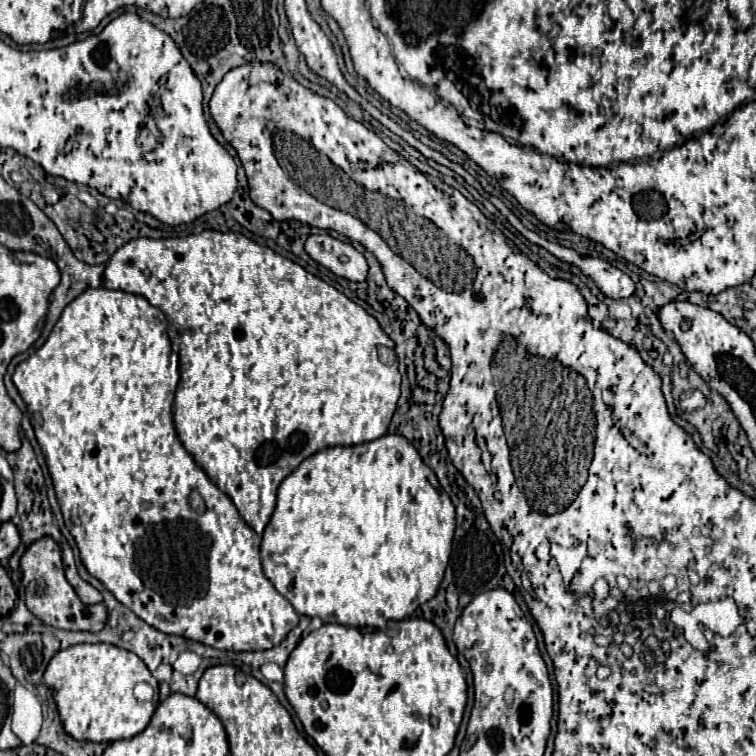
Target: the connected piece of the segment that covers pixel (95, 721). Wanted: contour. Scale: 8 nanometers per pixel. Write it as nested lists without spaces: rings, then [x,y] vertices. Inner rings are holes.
[[[81,643],[57,651],[43,675],[51,689],[65,731],[79,741],[111,743],[139,735],[151,721],[157,681],[131,651],[109,643]]]

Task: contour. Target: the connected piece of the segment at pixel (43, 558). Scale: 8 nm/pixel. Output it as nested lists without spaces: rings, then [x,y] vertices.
[[[43,537],[27,547],[21,557],[21,573],[23,573],[23,587],[25,587],[25,603],[27,609],[39,617],[45,625],[67,629],[67,631],[91,631],[97,633],[107,623],[107,607],[105,603],[85,605],[77,597],[75,589],[65,579],[65,569],[61,561],[61,547],[51,539]]]

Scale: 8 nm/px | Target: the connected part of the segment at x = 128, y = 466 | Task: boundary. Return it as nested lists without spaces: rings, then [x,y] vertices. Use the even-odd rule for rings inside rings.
[[[105,287],[87,289],[63,309],[47,341],[31,357],[27,357],[15,367],[13,377],[15,377],[17,391],[27,403],[27,409],[31,413],[31,425],[35,429],[35,437],[43,449],[49,473],[53,477],[55,493],[57,493],[57,499],[63,511],[65,525],[75,537],[75,543],[81,553],[81,561],[87,567],[87,571],[95,575],[117,597],[117,601],[121,601],[137,617],[141,617],[151,627],[163,633],[195,639],[195,641],[201,641],[203,645],[223,649],[223,651],[263,651],[263,649],[271,649],[279,645],[285,639],[285,635],[299,623],[299,615],[293,609],[293,605],[283,595],[279,595],[273,583],[263,575],[261,559],[259,559],[261,535],[253,533],[253,529],[245,525],[233,501],[225,493],[221,493],[217,485],[207,477],[207,473],[193,461],[193,457],[185,451],[185,447],[181,445],[175,433],[171,407],[173,407],[173,399],[180,379],[179,357],[172,350],[171,339],[167,332],[167,317],[163,315],[161,309],[153,307],[141,295],[111,291]],[[135,539],[155,539],[155,559],[167,559],[167,589],[173,587],[173,601],[165,601],[165,597],[157,593],[157,589],[153,589],[151,585],[145,585],[141,577],[133,571]]]

